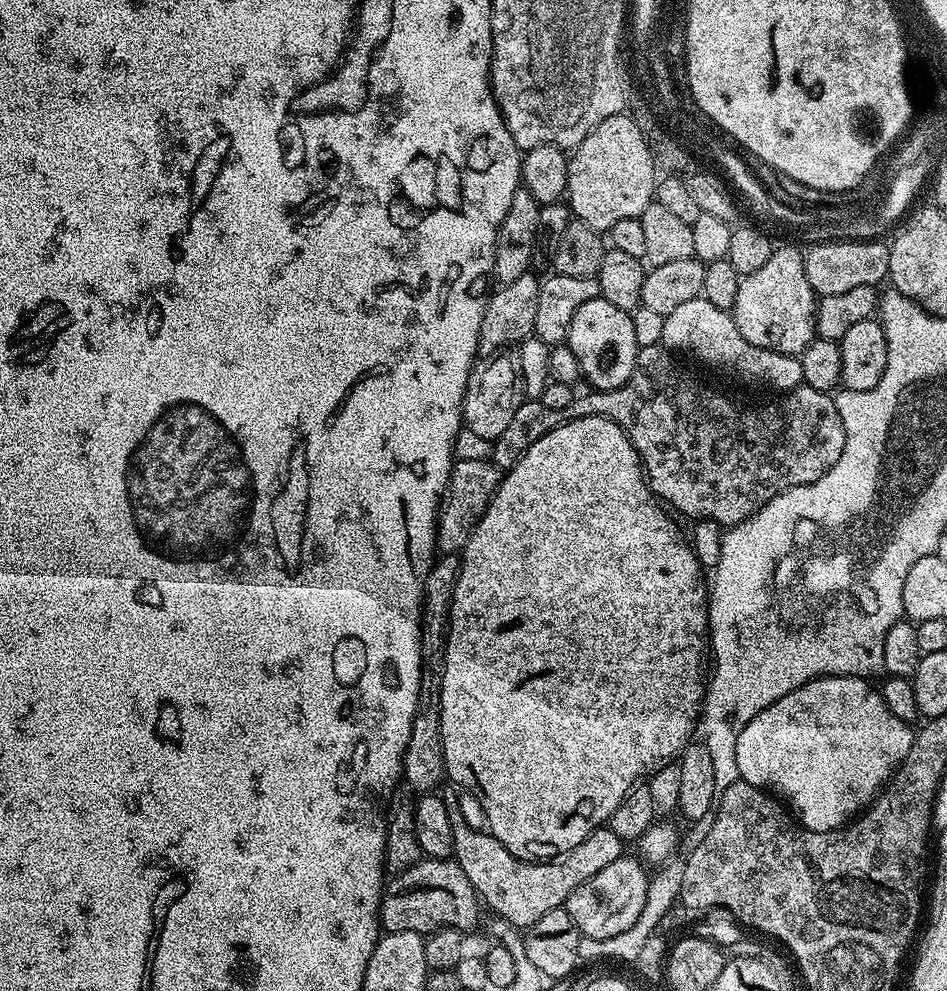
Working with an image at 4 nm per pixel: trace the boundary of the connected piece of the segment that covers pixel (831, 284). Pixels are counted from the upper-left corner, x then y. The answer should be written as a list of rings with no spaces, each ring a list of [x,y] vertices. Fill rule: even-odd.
[[[839,239],[813,243],[812,249],[804,252],[806,280],[815,290],[817,297],[843,294],[858,286],[876,288],[888,280],[890,254],[883,239]],[[883,241],[883,242],[882,242]]]

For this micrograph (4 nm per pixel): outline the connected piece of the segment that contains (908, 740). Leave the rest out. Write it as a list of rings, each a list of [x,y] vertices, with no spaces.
[[[818,676],[816,679],[798,686],[798,690],[790,690],[790,694],[778,698],[778,702],[766,706],[766,710],[762,710],[757,716],[750,718],[750,722],[746,722],[746,730],[742,730],[742,734],[738,734],[736,753],[738,754],[740,779],[746,781],[747,784],[753,784],[755,788],[763,788],[775,793],[795,813],[799,823],[803,824],[805,828],[815,832],[829,832],[835,828],[845,827],[857,813],[867,809],[869,803],[876,799],[884,785],[891,780],[892,773],[900,767],[906,754],[910,754],[914,735],[913,725],[902,718],[894,718],[894,714],[890,714],[890,709],[887,708],[886,702],[880,696],[879,687],[873,686],[871,688],[868,683],[869,681],[862,676]]]

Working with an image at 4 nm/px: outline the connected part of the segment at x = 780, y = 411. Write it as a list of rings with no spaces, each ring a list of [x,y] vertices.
[[[660,344],[641,348],[636,353],[634,370],[622,387],[605,392],[588,390],[585,396],[577,395],[564,412],[550,410],[550,406],[542,406],[540,400],[525,398],[506,430],[502,430],[502,434],[492,441],[492,463],[502,470],[514,467],[522,454],[526,454],[526,450],[538,442],[538,438],[546,438],[550,430],[564,424],[566,417],[577,420],[579,416],[606,416],[630,438],[644,466],[644,479],[657,500],[669,509],[677,508],[684,516],[731,526],[744,523],[763,504],[786,490],[822,478],[822,474],[826,474],[826,470],[830,470],[838,458],[842,458],[846,430],[842,426],[835,399],[829,393],[814,390],[809,384],[802,383],[772,398],[776,400],[769,404],[760,404],[757,408],[739,408],[730,397],[716,393],[698,377],[691,376],[675,359],[679,360]]]

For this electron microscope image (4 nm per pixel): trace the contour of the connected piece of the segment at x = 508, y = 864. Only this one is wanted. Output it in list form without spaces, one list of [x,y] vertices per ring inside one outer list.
[[[448,786],[439,793],[442,802],[446,802],[446,814],[450,814],[450,830],[454,830],[454,850],[452,856],[462,866],[462,874],[470,878],[470,886],[474,886],[476,895],[485,905],[488,904],[497,912],[503,923],[517,929],[526,930],[550,914],[550,910],[563,908],[567,905],[570,894],[578,890],[598,870],[610,866],[625,851],[626,844],[618,838],[607,826],[595,828],[590,835],[582,838],[574,850],[543,862],[519,860],[491,832],[468,825],[464,812],[460,809],[461,793],[455,787]]]

